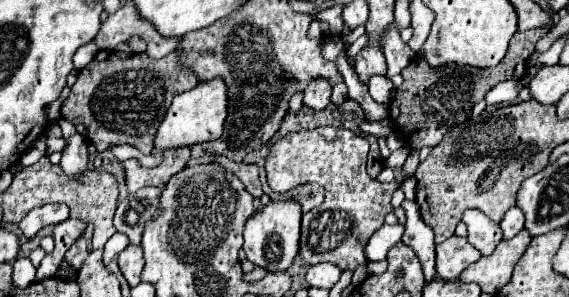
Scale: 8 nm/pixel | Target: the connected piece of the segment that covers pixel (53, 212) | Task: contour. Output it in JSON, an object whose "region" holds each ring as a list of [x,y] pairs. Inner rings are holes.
{"region":[[[52,203],[52,205],[42,205],[42,207],[32,209],[18,225],[26,237],[32,237],[44,225],[56,225],[66,219],[68,219],[68,207],[60,205],[60,203]]]}

